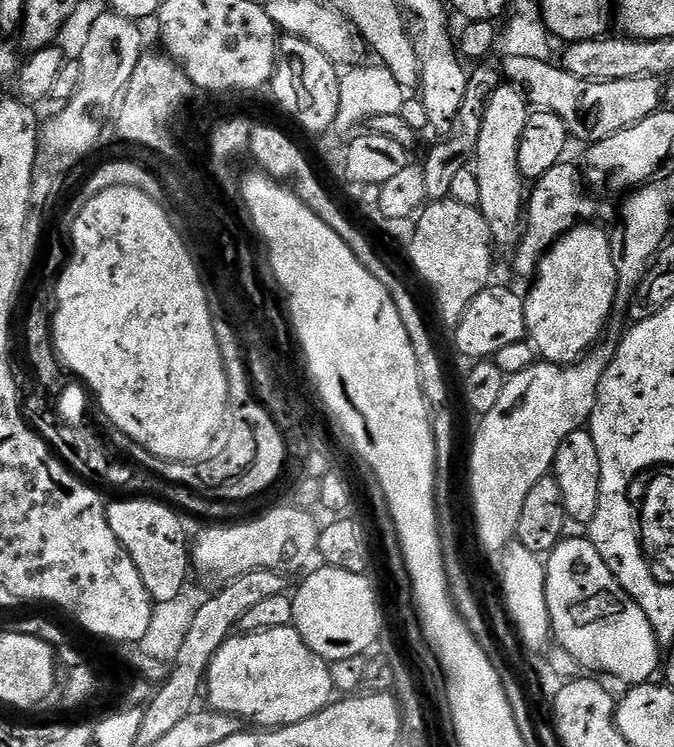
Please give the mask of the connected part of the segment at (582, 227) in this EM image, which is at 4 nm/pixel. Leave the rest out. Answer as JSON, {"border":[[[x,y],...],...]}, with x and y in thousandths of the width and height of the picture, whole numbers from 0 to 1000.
{"border":[[[884,297],[856,300],[819,325],[795,359],[777,414],[782,454],[803,483],[853,487],[898,448],[896,438],[914,412],[914,343],[911,321],[887,301]]]}

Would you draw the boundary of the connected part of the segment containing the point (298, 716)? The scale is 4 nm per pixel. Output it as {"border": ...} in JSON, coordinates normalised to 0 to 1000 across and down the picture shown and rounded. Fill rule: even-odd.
{"border":[[[433,838],[402,841],[393,846],[344,849],[310,886],[306,904],[307,946],[316,953],[356,960],[369,971],[384,972],[392,977],[441,969],[494,941],[496,920],[488,890],[488,885],[479,884],[472,876],[466,876],[466,870],[460,870],[460,865],[454,865],[451,855]]]}

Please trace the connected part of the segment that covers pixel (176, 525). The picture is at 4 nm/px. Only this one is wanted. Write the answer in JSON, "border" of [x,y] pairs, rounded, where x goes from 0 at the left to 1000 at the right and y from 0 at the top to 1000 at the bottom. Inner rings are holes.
{"border":[[[184,667],[190,669],[172,669],[159,676],[160,703],[169,710],[169,720],[199,747],[199,758],[205,758],[205,768],[211,768],[211,784],[223,795],[227,810],[254,806],[266,798],[274,797],[279,782],[279,760],[282,766],[282,718],[273,714],[273,701],[260,691],[248,673],[231,667]]]}

